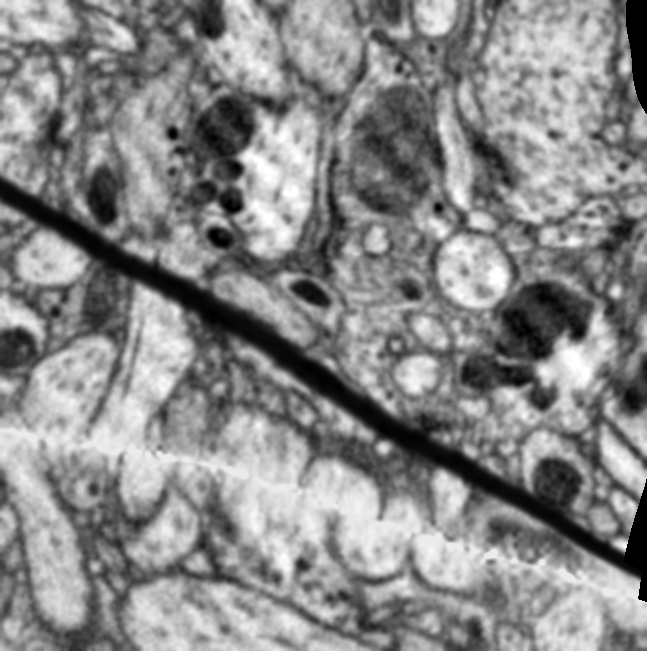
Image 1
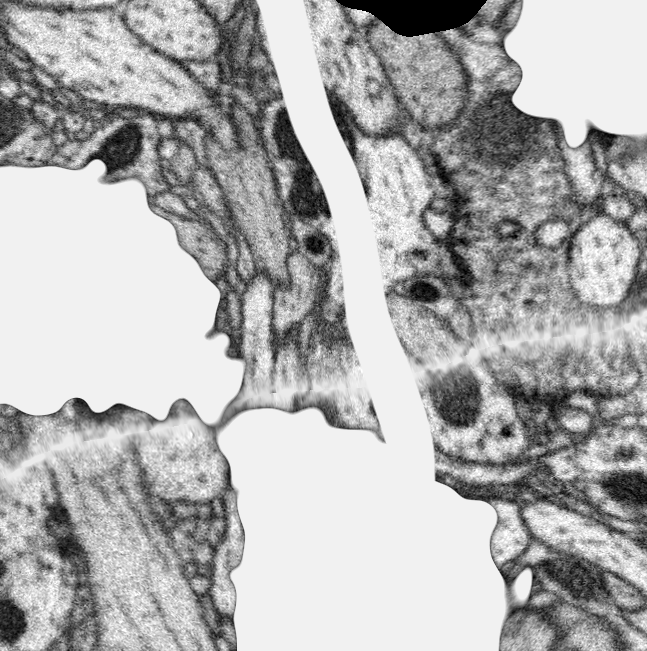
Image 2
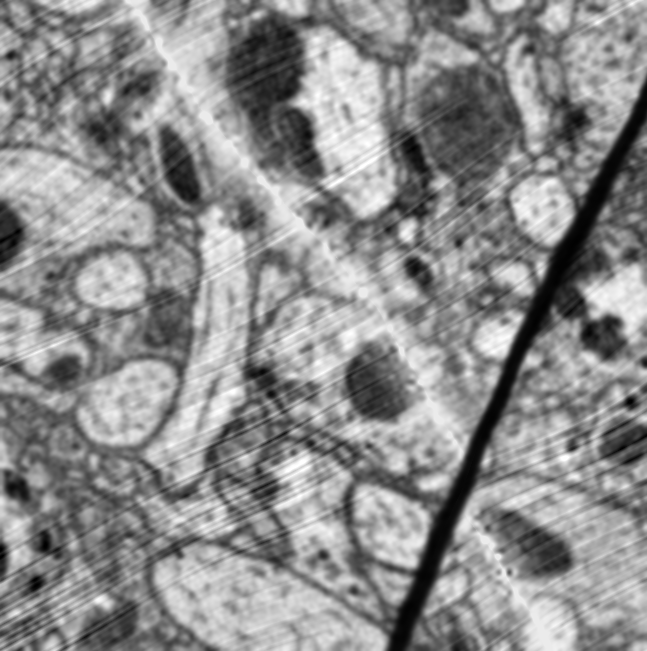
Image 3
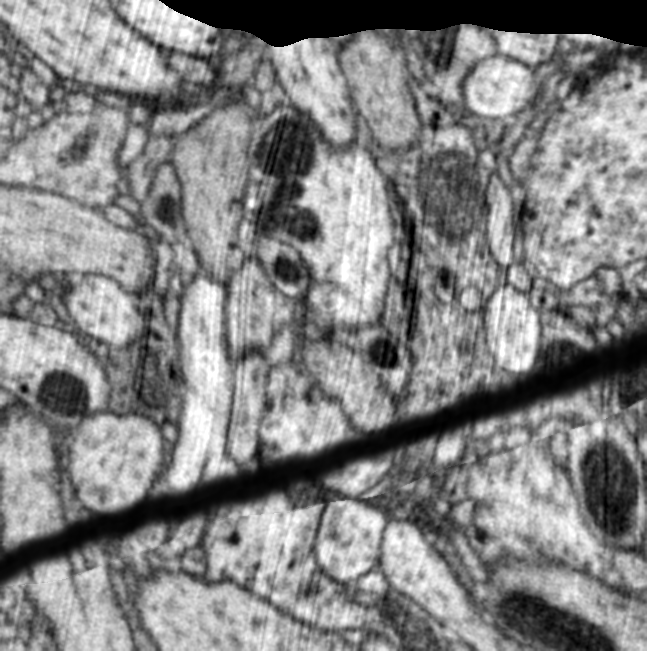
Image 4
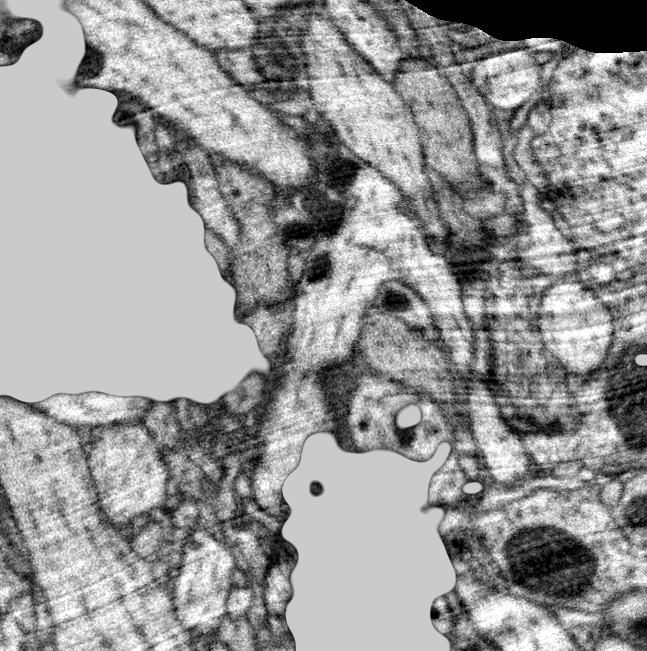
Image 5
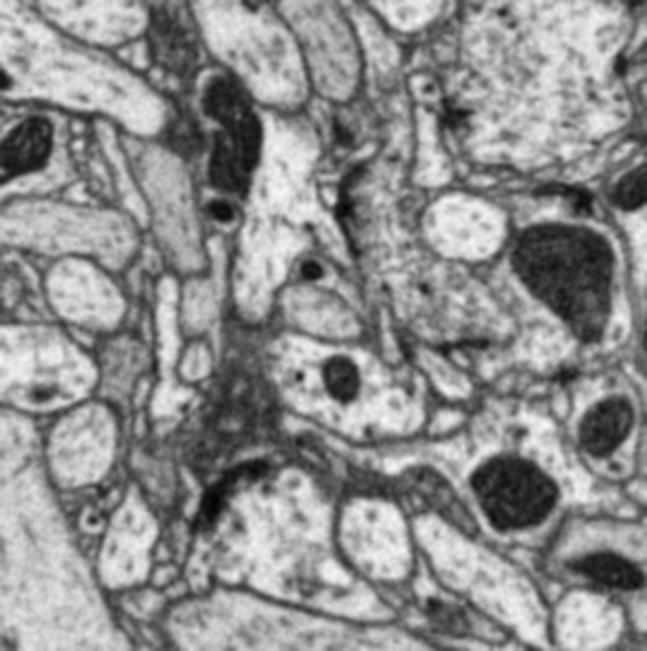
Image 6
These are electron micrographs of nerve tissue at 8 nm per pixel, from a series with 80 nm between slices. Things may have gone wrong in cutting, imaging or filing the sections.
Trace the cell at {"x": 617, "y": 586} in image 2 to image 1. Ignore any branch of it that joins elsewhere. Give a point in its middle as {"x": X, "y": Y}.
{"x": 510, "y": 643}

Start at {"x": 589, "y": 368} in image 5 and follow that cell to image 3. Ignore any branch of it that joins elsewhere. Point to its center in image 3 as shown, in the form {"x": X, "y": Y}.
{"x": 544, "y": 212}

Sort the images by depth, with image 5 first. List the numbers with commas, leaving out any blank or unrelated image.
5, 6, 2, 4, 1, 3

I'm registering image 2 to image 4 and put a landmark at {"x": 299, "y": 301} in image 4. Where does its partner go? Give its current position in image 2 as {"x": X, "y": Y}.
{"x": 328, "y": 271}

